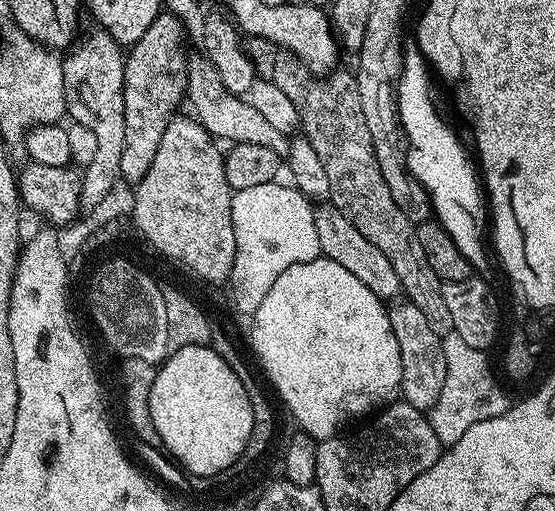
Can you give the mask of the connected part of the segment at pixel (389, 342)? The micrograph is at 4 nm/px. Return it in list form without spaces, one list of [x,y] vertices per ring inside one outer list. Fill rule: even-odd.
[[[323,257],[314,261],[306,261],[302,265],[290,265],[290,269],[286,269],[286,273],[282,273],[282,277],[278,277],[278,281],[274,281],[270,293],[266,293],[262,305],[258,305],[258,309],[251,317],[253,329],[250,346],[256,350],[256,359],[260,362],[261,369],[264,370],[263,378],[265,380],[268,378],[272,382],[273,389],[280,394],[281,401],[288,406],[289,413],[296,418],[296,423],[300,426],[297,428],[303,434],[317,441],[334,437],[343,428],[340,427],[343,423],[348,423],[351,419],[360,419],[363,415],[371,416],[387,407],[400,395],[402,357],[398,353],[398,337],[394,337],[388,310],[385,300],[370,293],[370,289],[366,289],[366,285],[362,285],[362,281],[358,281],[358,277],[354,277],[354,273],[342,269],[342,265],[338,265],[338,261],[330,261]]]

